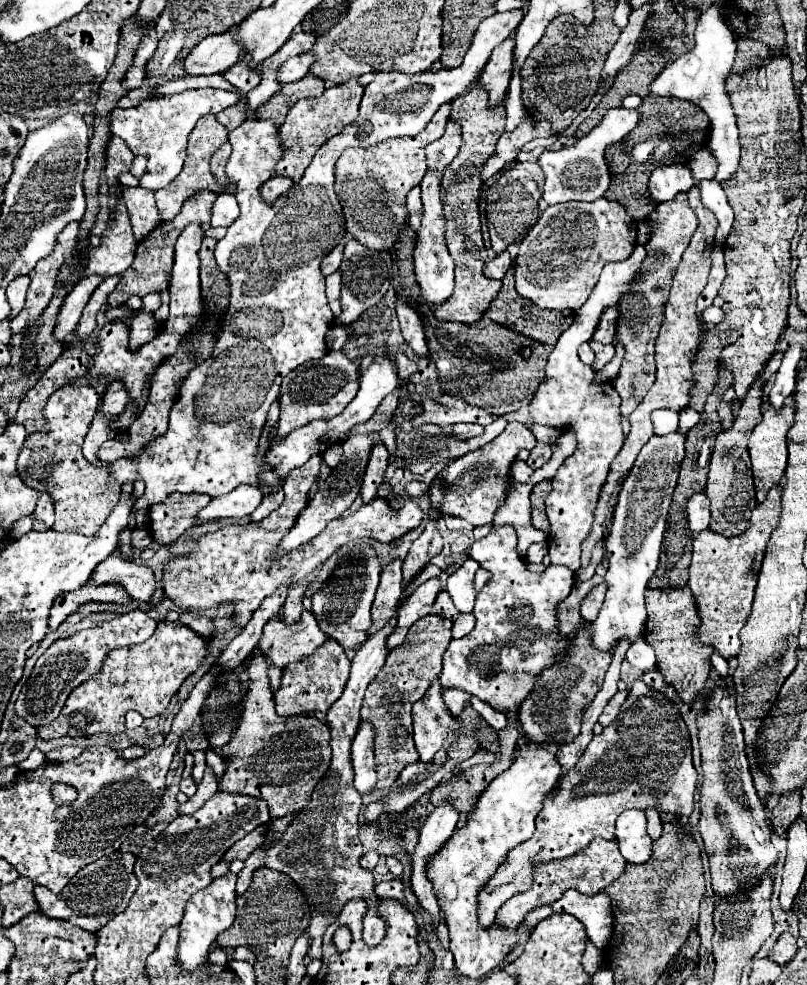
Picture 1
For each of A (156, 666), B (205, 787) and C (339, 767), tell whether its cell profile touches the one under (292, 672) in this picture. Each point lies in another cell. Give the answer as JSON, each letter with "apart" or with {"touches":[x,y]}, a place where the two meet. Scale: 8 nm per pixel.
{"A":"apart","B":"apart","C":{"touches":[342,691]}}

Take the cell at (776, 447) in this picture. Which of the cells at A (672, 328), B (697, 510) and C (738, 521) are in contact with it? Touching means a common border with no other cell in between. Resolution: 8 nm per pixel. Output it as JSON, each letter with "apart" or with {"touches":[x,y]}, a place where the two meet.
{"A":"apart","B":"apart","C":{"touches":[750,459]}}

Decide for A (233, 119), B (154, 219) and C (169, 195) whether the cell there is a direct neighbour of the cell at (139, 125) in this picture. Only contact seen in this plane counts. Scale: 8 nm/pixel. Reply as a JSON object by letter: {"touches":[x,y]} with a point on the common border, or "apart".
{"A":{"touches":[227,108]},"B":{"touches":[146,188]},"C":{"touches":[185,152]}}

